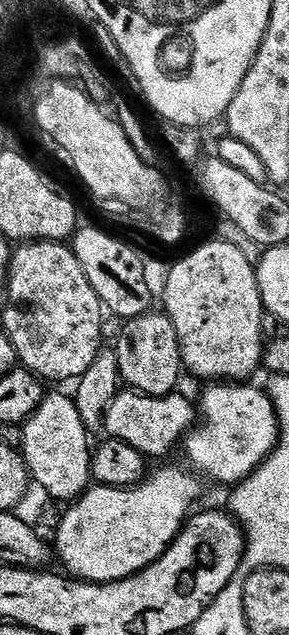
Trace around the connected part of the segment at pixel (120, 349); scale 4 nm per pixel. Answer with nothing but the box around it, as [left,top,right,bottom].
[116,312,184,398]

